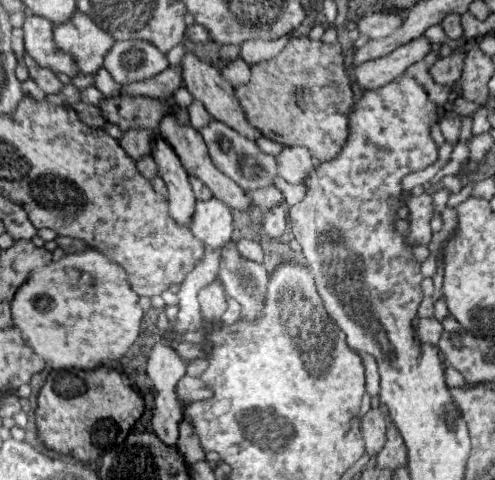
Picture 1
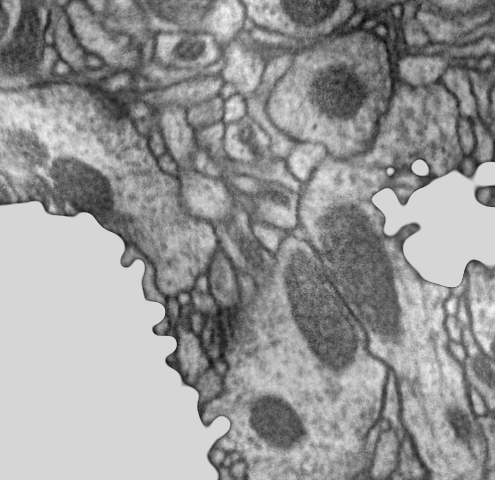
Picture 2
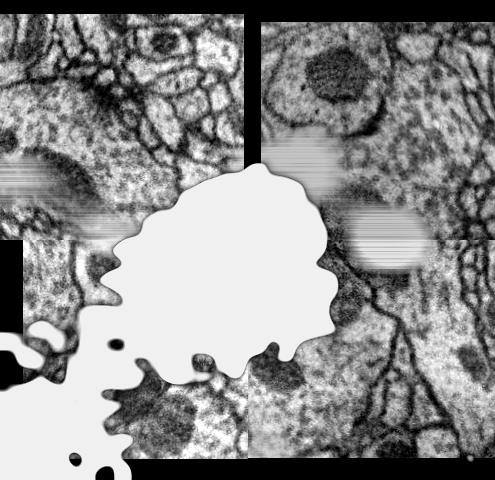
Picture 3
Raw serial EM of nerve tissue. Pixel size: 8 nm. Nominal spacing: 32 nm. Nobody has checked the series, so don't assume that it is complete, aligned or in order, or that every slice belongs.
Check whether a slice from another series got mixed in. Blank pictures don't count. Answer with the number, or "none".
none

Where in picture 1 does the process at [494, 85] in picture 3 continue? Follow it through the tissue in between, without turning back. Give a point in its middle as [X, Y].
[478, 70]

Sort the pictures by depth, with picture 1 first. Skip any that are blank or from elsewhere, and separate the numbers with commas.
1, 2, 3

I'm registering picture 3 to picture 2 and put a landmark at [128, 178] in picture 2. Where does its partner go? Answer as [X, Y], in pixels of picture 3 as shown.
[114, 170]

